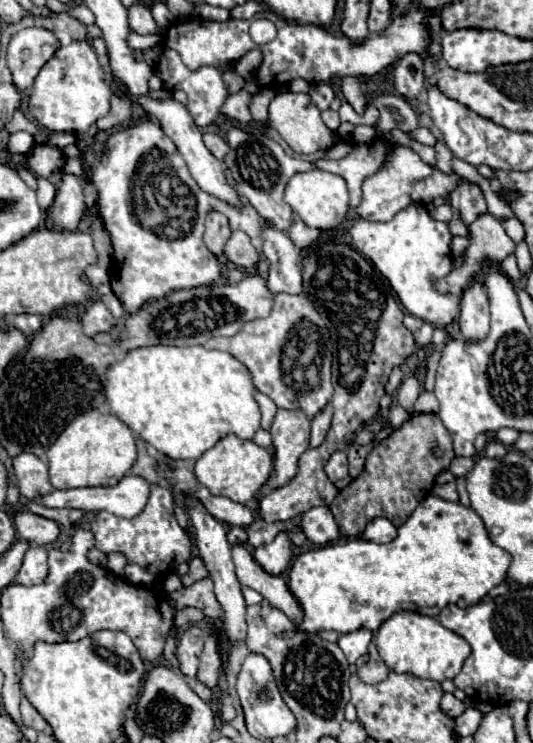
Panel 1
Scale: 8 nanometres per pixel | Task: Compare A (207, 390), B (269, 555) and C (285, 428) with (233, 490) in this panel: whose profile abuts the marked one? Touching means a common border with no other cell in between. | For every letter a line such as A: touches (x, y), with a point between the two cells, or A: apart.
A: touches (218, 440)
B: apart
C: touches (269, 477)

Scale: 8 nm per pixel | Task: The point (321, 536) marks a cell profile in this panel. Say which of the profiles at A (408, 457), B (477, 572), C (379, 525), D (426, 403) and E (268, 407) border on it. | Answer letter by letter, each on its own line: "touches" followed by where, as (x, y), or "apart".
A: touches (336, 521)
B: touches (330, 544)
C: apart
D: apart
E: apart

